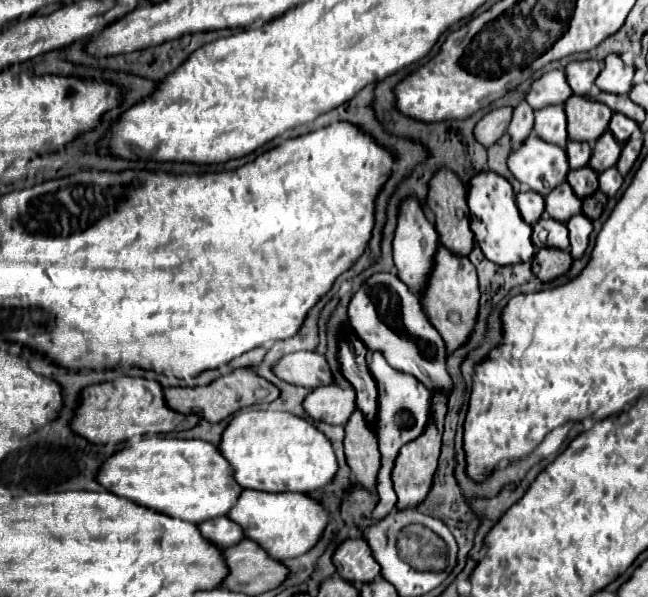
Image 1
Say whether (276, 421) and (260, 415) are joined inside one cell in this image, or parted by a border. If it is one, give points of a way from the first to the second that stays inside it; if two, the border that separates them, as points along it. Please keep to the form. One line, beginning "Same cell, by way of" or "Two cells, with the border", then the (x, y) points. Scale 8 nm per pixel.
Same cell, by way of (266, 423)

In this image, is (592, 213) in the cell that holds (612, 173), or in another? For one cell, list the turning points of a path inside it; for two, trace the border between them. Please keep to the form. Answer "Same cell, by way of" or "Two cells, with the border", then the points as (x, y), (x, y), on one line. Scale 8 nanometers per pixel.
Two cells, with the border (599, 191), (602, 191), (606, 196), (609, 197)

